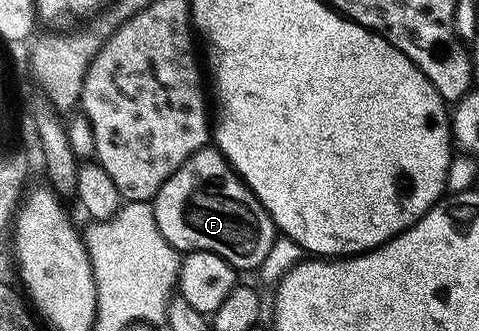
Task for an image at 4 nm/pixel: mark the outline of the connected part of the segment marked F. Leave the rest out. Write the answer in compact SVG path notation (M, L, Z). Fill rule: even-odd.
M215 147L200 149L156 193L152 205L158 229L177 251L210 251L236 270L259 270L278 230L272 216Z

